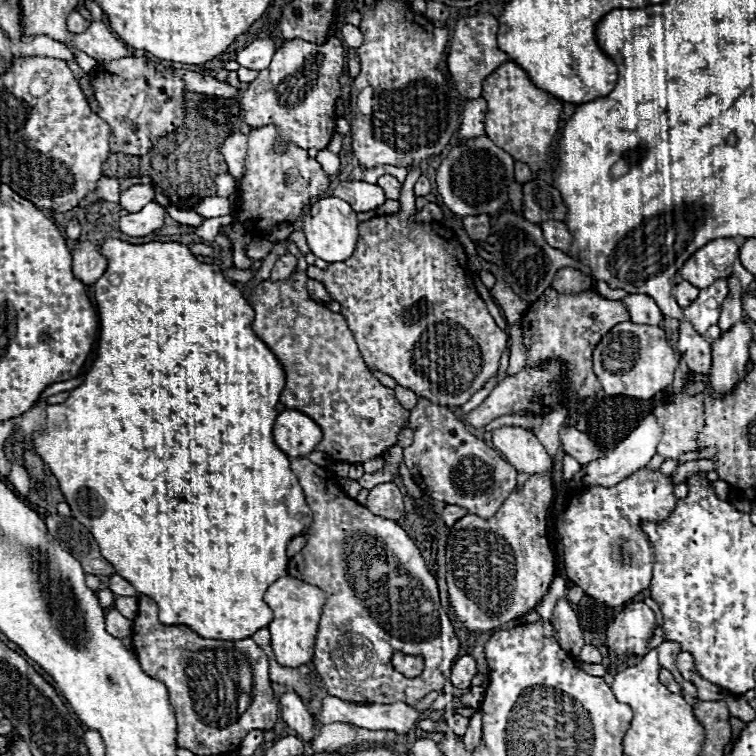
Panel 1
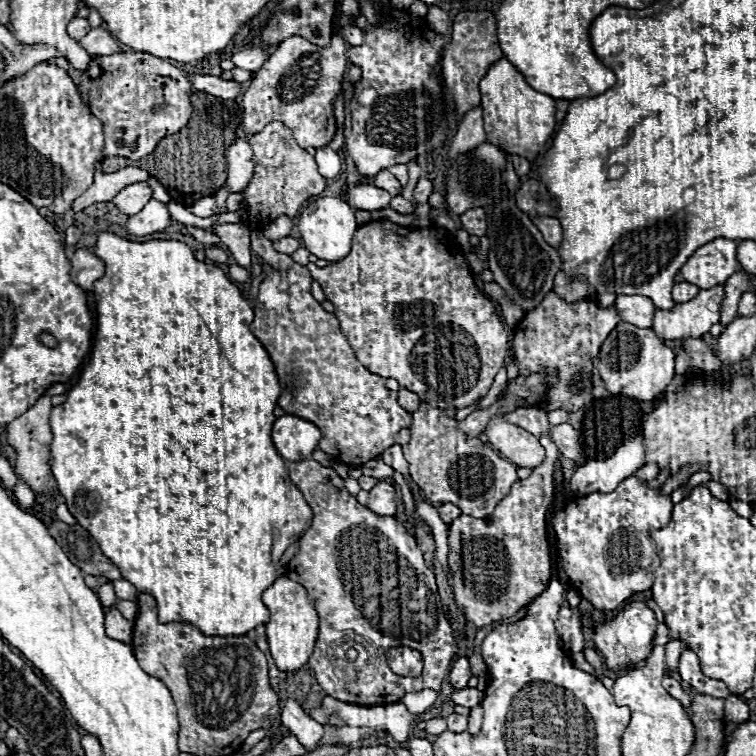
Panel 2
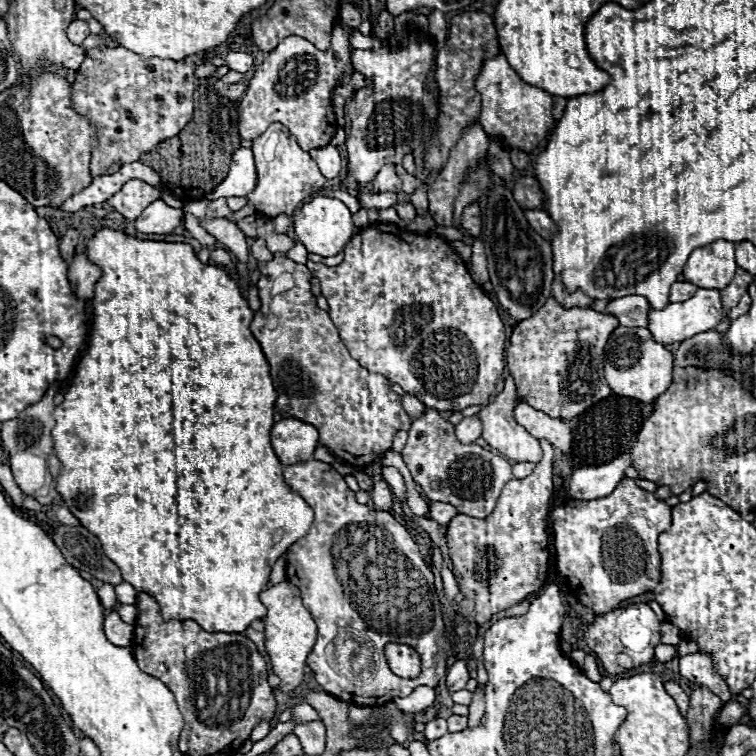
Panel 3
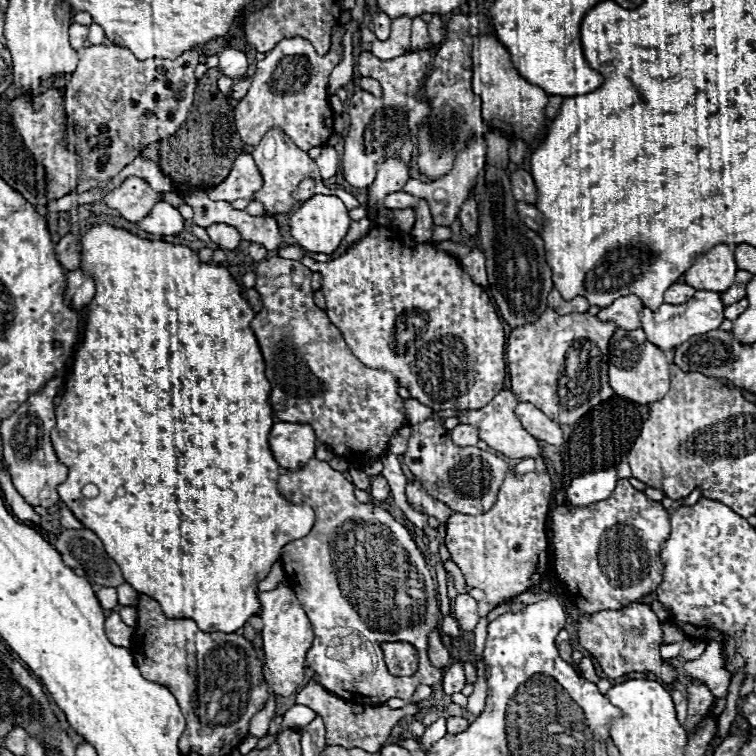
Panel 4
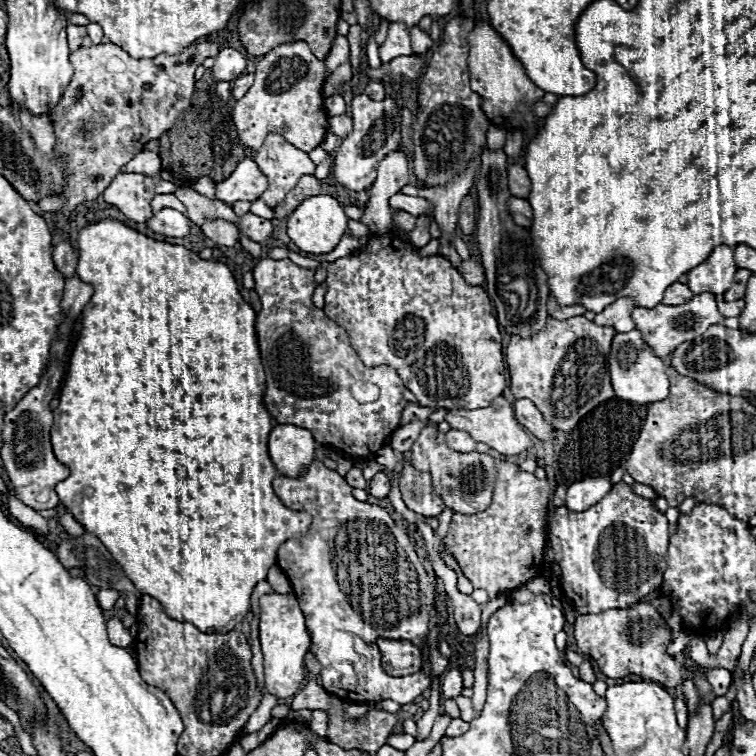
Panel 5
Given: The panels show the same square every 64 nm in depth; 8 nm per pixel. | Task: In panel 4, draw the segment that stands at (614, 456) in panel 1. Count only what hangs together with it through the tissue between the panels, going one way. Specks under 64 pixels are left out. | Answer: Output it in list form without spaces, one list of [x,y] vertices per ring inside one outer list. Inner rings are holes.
[[[618,464],[598,470],[598,472],[584,472],[578,474],[566,494],[570,504],[574,506],[588,506],[594,502],[600,502],[602,498],[608,498],[618,482]]]

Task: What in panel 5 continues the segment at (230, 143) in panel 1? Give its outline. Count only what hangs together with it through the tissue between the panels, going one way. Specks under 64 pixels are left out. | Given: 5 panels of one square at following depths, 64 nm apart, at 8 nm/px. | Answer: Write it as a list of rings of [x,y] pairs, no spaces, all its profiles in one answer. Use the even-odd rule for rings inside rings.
[[[246,156],[242,162],[238,162],[234,174],[226,178],[226,182],[220,182],[216,186],[216,200],[234,204],[238,200],[254,202],[260,198],[260,194],[266,190],[268,182],[266,176],[258,170],[258,166]]]

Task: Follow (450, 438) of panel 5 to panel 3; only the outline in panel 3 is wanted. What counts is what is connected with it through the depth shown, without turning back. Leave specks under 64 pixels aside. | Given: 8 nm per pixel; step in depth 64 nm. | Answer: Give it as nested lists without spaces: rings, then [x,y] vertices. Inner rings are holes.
[[[478,416],[464,418],[460,424],[456,424],[456,438],[464,444],[472,444],[482,436],[482,422]]]

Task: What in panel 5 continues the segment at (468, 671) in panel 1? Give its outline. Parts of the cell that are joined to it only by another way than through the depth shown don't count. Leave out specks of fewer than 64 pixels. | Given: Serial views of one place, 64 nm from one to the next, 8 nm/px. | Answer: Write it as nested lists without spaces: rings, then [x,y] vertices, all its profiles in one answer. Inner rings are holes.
[[[454,666],[442,676],[442,694],[446,698],[454,698],[460,692],[462,692],[462,674],[460,674],[460,668]]]

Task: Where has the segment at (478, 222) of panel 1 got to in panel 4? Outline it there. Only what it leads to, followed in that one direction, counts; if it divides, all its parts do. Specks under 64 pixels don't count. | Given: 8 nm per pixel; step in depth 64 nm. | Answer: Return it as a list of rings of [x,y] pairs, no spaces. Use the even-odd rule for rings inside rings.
[[[468,198],[462,208],[460,208],[460,224],[462,230],[470,236],[478,234],[478,208],[476,208],[476,200]]]

